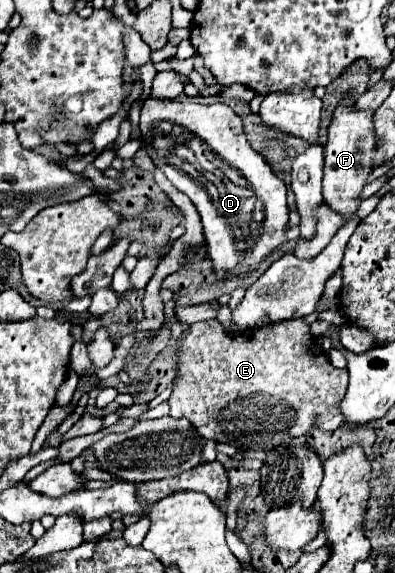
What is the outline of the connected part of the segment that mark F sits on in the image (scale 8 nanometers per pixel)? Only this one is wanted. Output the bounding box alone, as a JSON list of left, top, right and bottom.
[324,100,374,220]

